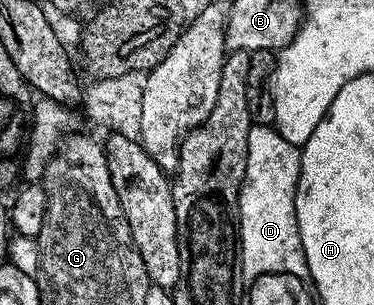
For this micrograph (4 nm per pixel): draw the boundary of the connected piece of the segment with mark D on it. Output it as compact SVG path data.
M253 124L250 134L248 135L248 153L246 154L246 174L244 181L240 187L240 251L238 253L238 272L241 277L246 278L245 281L251 282L256 277L266 274L267 272L281 272L282 274L290 274L297 276L300 280L308 280L308 267L306 266L306 258L302 250L302 238L298 234L298 218L294 210L294 198L296 197L296 187L298 186L298 174L300 173L300 148L297 145L286 142L286 138L282 138L282 134L276 132L275 127L270 124Z

